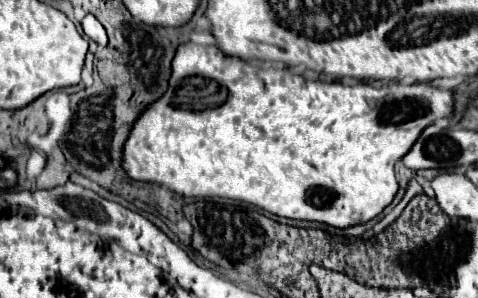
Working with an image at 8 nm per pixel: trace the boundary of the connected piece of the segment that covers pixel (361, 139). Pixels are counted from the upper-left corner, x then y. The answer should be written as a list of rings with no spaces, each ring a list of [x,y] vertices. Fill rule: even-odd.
[[[192,42],[180,44],[176,50],[176,56],[172,60],[172,74],[168,82],[168,90],[164,96],[148,108],[134,120],[128,138],[122,146],[122,168],[132,180],[144,180],[144,182],[158,182],[182,196],[194,196],[194,198],[206,198],[206,196],[220,196],[230,200],[242,200],[250,202],[270,214],[292,218],[292,220],[314,220],[322,224],[330,224],[336,228],[348,228],[356,224],[364,224],[378,216],[394,198],[398,192],[398,182],[394,176],[394,164],[406,154],[406,150],[416,142],[416,136],[432,124],[440,116],[452,114],[452,92],[450,90],[438,90],[428,88],[428,84],[394,84],[394,86],[382,86],[374,88],[370,84],[354,84],[344,86],[340,82],[320,82],[320,80],[304,80],[298,74],[292,74],[288,70],[262,70],[256,68],[236,56],[228,56],[220,52],[216,46],[198,46]]]

